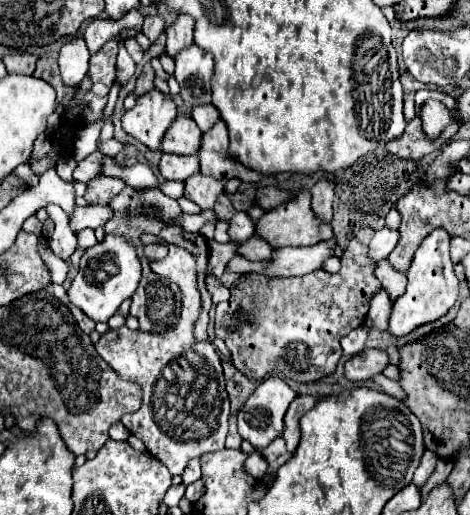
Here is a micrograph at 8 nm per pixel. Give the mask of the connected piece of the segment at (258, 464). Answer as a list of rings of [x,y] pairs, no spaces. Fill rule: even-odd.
[[[259,451],[251,453],[245,461],[245,471],[255,477],[255,479],[263,479],[267,473],[267,461],[263,461],[263,457],[259,455]]]

